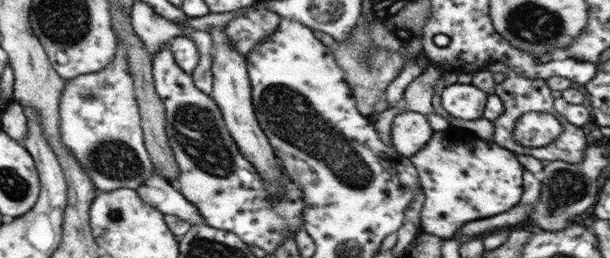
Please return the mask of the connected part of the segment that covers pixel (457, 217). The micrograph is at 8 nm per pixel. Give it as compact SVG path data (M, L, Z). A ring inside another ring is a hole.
M449 125L448 129L445 131L435 132L428 140L428 143L410 158L410 161L415 165L416 171L418 172L420 189L425 192L425 200L420 212L421 230L424 231L425 235L428 235L429 237L438 236L441 238L453 237L455 231L461 225L474 220L483 220L484 218L489 218L504 213L504 211L508 211L508 209L512 209L512 207L520 201L522 191L524 191L524 189L522 189L522 165L518 163L518 159L516 159L515 155L516 152L510 151L505 147L500 147L493 141L482 140L476 137L473 133L464 133L451 125Z

